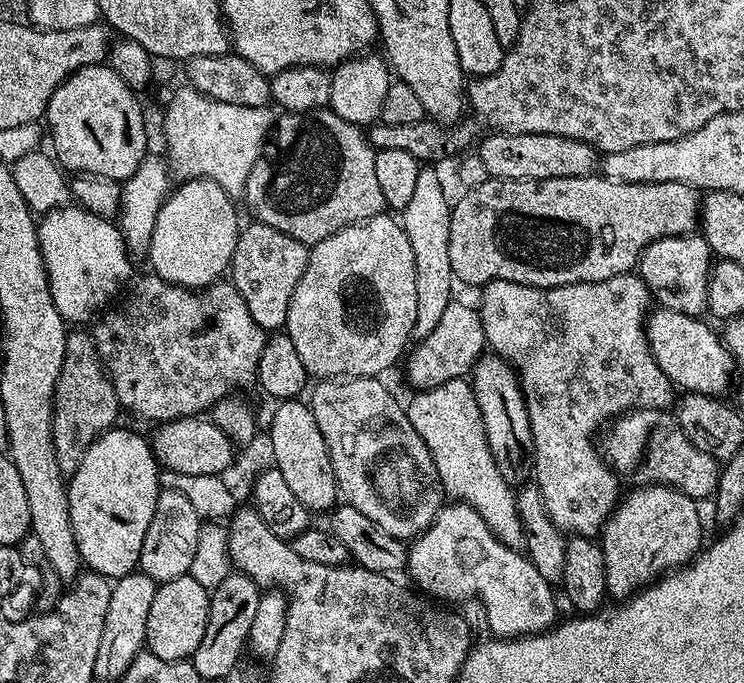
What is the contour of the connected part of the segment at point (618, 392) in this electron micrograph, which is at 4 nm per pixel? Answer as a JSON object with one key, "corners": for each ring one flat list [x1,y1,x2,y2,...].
{"corners":[[636,274,557,288,535,288,518,282,492,280,483,285,481,292,484,293,480,296,478,311,485,345,518,369,520,388,524,391,526,410,532,423,530,464,534,472,536,468,534,484,542,494,546,514,550,514,554,526,565,534,595,537,622,496,621,477,612,471,597,441,596,444,592,441,596,431,598,436,605,425,629,410,667,409,674,393,674,385,662,372,662,366,658,366,648,345,646,313,648,303,653,303,653,293]]}

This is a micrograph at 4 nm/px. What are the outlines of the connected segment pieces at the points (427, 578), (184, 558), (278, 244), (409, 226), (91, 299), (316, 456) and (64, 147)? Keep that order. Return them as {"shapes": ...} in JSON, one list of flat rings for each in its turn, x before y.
{"shapes":[[[445,503,431,526,421,536,411,541,406,572,407,575,412,575,413,582,411,583,421,593,429,597,437,596,437,598,432,597,437,601,463,602,473,598,483,600,486,606,486,623,488,623,489,630,492,631,489,633,496,638,515,638,531,636,534,632,546,632,558,620,556,596,552,593,555,592,553,585,548,584,546,578,542,578,542,574,538,574,534,562,530,562,523,551,511,548,510,545,495,536,488,523,468,504]],[[173,488,163,489,154,506,154,518,150,522,150,530,146,530,146,542,142,542,139,571,155,580,157,585,188,575,190,562,194,562,194,553,198,547,201,523,198,510,190,506,186,494,178,494,178,490]],[[252,222,249,228,241,227,230,265,230,283,242,294,246,310,258,326,280,330,287,325,290,298,306,270,308,253,306,245,290,238,290,234,282,234,282,230,274,230,274,226]],[[421,167,418,183,410,202,402,210,402,227,410,238,410,250,414,250,414,287,418,294,418,318,414,318,412,340,418,342,438,326,446,306,454,298,454,277,450,266,450,214,452,204,444,197,444,184,435,167]],[[61,206,43,213,36,233,54,306,69,325,91,321,125,291,134,260,128,255,119,227,109,217,90,214,90,210,79,206]],[[303,399,285,400,277,403,276,424,268,428,268,440,272,443,272,452,276,455,274,466,286,478,286,482,294,490,298,502,307,504,309,512,327,513,333,507,334,477,328,449,324,447,322,430,314,422,311,407]],[[91,64,82,70,78,70,72,76,66,77,58,86,58,90,54,90,54,94,48,103,48,111,46,113,46,132,52,135,52,148,54,159,61,169,67,170,69,173,89,172,90,174,103,174,106,178,114,178,118,181,126,181,134,174,134,170,138,170,138,166,149,155,148,149,148,132,144,129,144,112,140,109,137,93,130,90,130,86,126,86,126,82,122,82,122,78,118,78,118,74,114,74,114,70,107,64]]]}

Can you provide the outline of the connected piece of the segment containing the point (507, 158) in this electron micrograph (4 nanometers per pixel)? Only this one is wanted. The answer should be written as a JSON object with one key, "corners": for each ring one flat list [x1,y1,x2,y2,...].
{"corners":[[493,131,479,141,478,155,494,180,545,180,591,176,598,168,598,153,586,142,554,134,510,134]]}

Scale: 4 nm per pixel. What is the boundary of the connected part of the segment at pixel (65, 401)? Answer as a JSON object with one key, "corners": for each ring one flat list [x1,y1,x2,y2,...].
{"corners":[[69,331,66,354,52,399,52,441,61,472,76,472,86,450,90,450,93,442,117,423,116,415,121,415,121,412,112,380,100,362,100,355,96,353,91,331]]}

